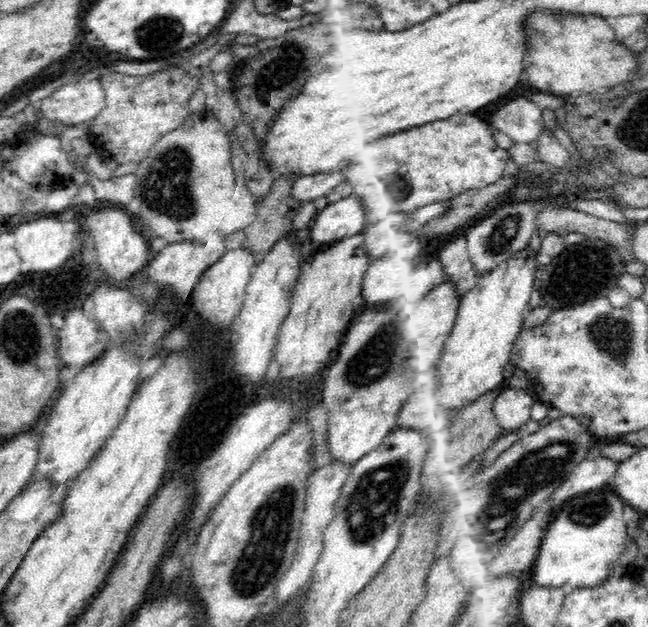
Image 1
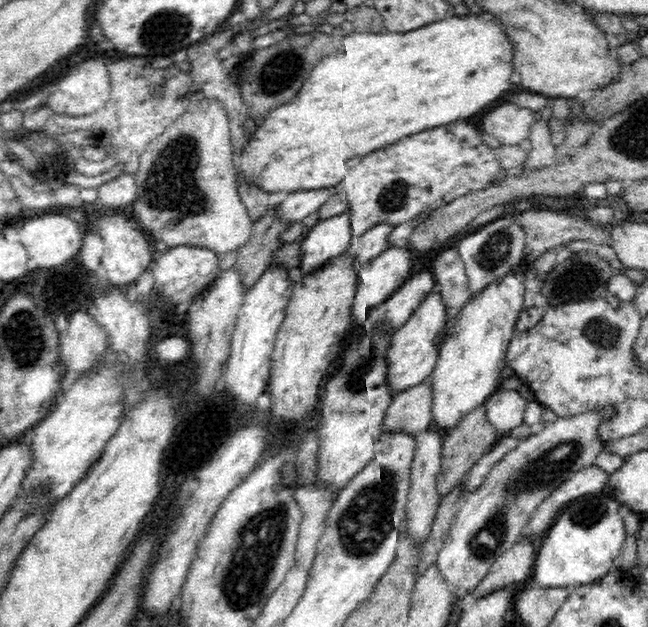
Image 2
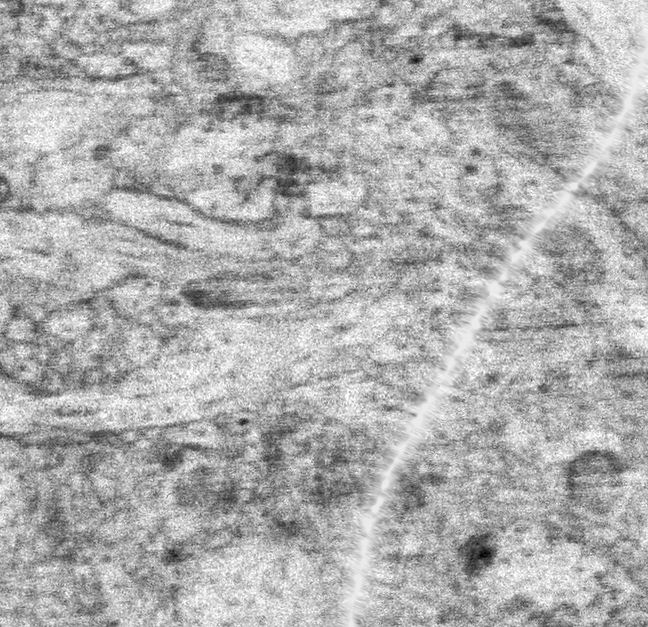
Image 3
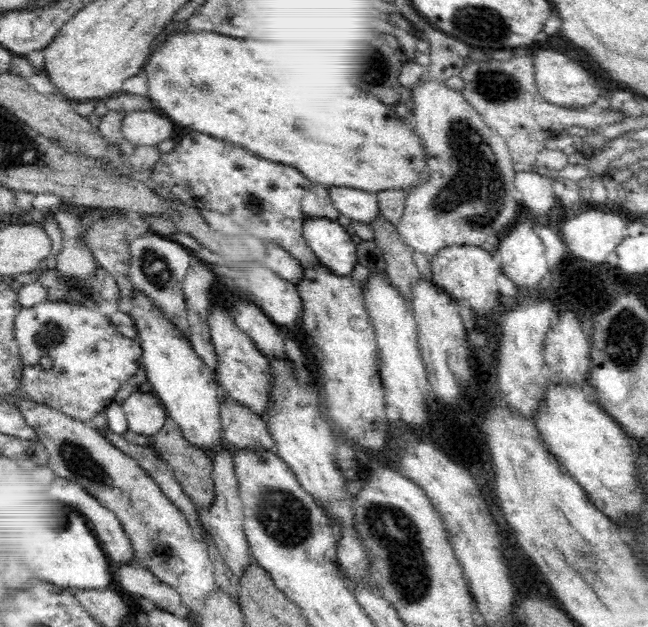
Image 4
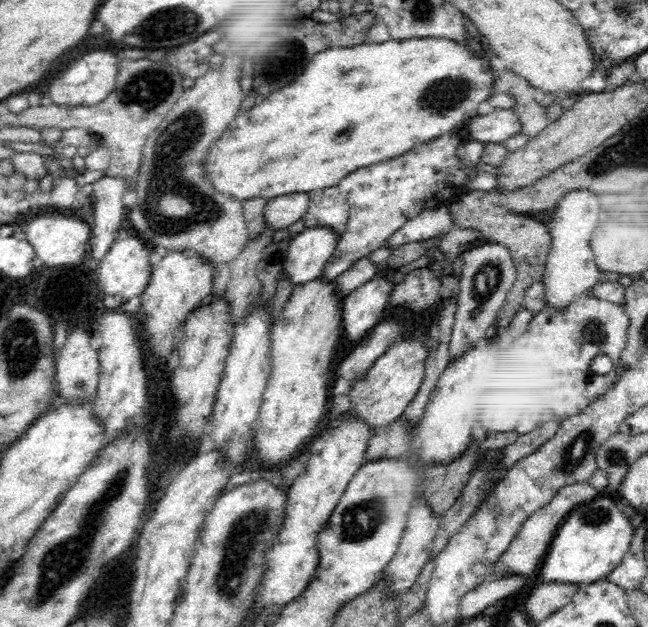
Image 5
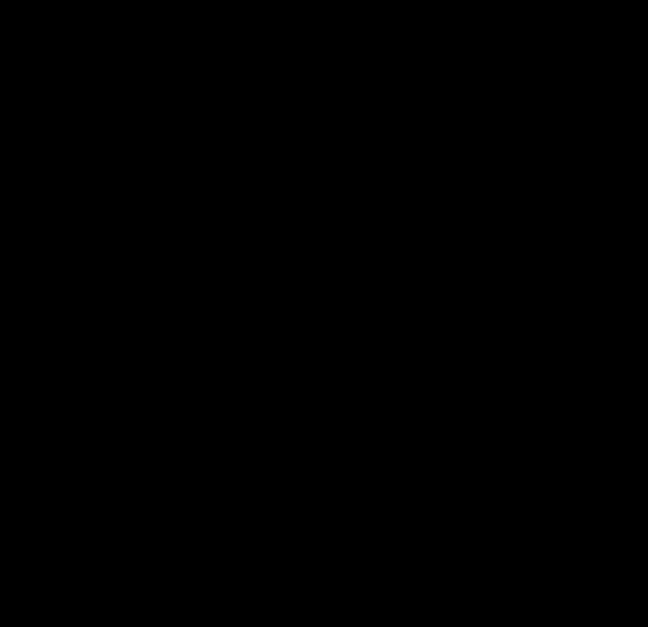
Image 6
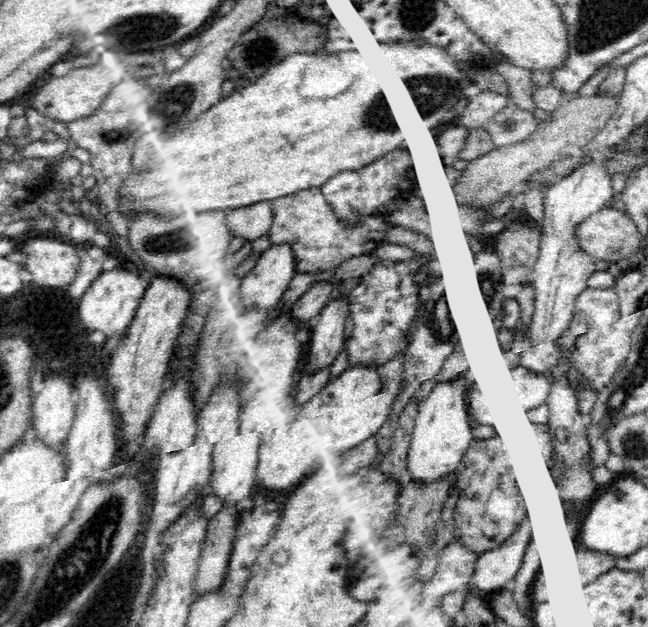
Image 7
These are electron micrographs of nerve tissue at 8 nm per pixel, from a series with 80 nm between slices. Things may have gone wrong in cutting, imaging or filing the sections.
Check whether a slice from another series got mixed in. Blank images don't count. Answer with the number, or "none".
3

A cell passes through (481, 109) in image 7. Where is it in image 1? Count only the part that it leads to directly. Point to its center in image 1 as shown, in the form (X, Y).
(522, 120)

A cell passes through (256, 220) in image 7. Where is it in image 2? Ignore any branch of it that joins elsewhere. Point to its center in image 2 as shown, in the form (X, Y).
(299, 205)

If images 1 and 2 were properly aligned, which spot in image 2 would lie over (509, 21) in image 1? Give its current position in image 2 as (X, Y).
(505, 26)

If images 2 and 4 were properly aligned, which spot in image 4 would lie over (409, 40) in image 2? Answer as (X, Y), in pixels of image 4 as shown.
(237, 48)

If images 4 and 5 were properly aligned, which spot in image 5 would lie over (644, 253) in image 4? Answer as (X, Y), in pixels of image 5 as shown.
(3, 253)

